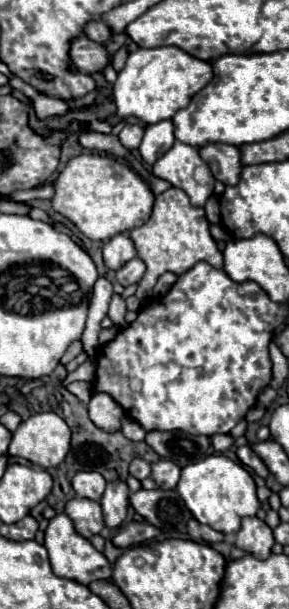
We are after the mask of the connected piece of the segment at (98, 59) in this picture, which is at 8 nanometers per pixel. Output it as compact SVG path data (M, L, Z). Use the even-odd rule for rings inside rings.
M77 35L71 39L69 47L69 61L83 73L97 73L103 71L107 65L107 51L101 43L87 39L85 35Z

